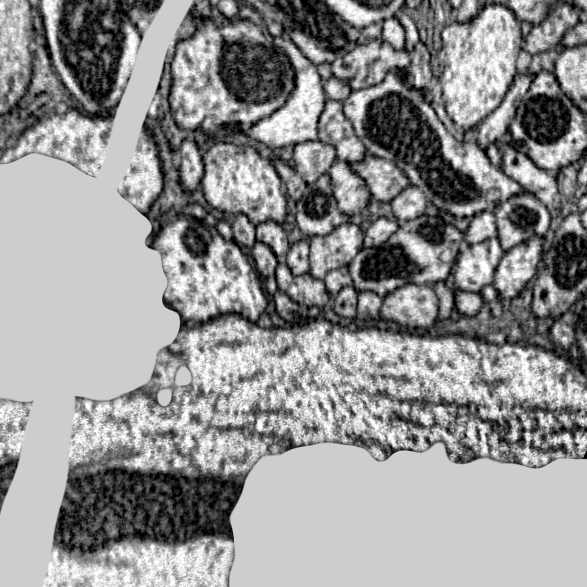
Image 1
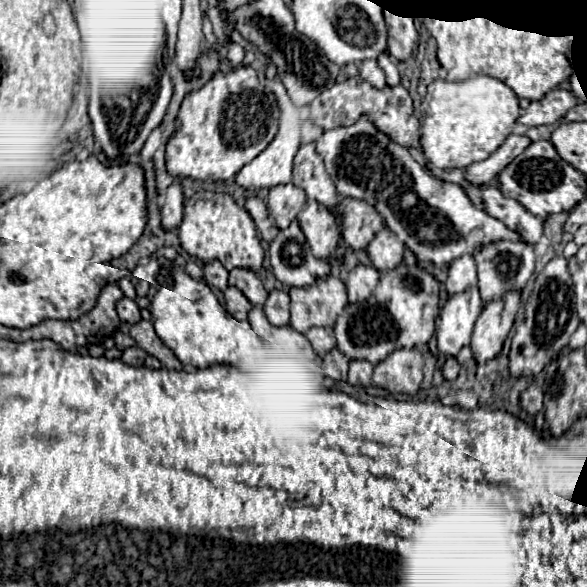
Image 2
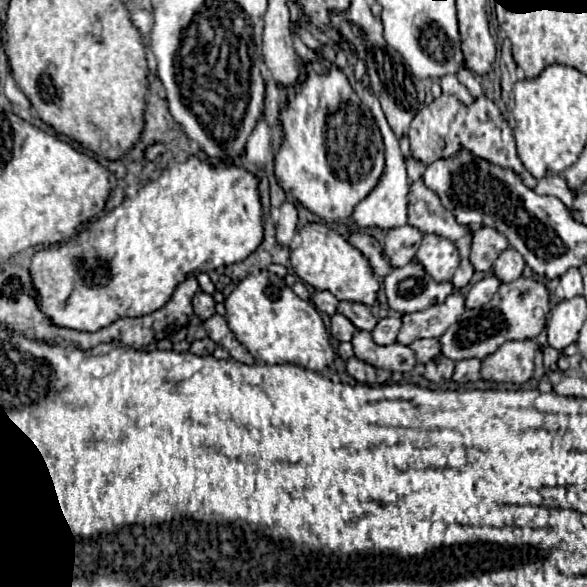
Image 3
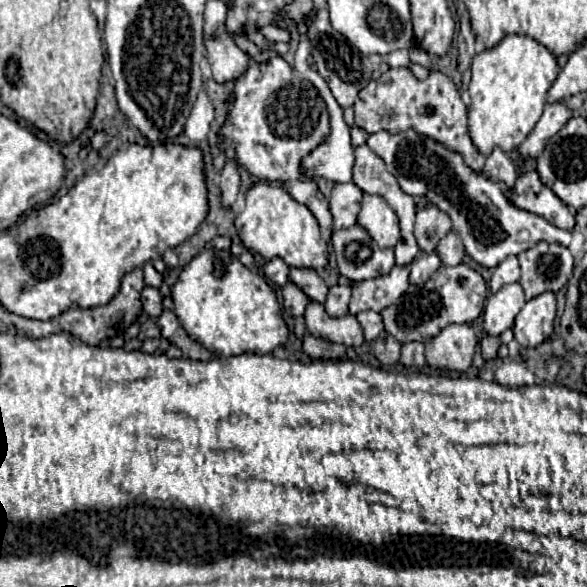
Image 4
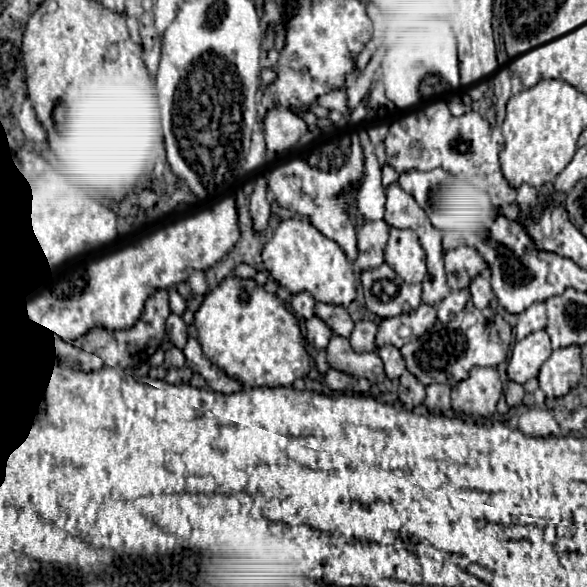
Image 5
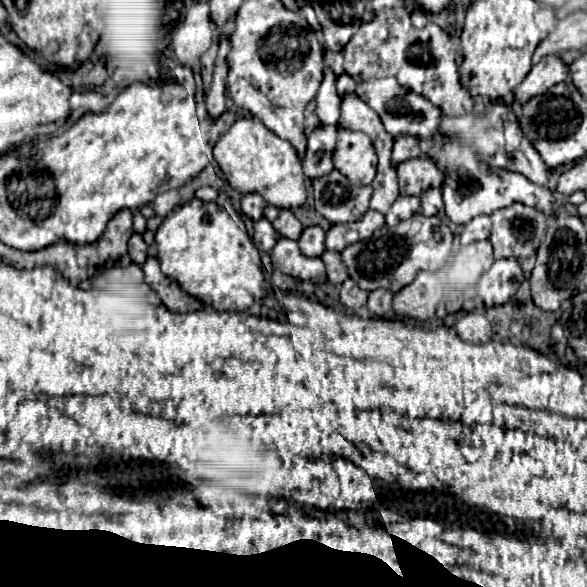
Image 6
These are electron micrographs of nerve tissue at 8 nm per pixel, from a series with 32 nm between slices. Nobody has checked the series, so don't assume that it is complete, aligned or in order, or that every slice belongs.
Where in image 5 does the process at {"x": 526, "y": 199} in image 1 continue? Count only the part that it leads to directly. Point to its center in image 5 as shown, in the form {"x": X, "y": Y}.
{"x": 571, "y": 319}

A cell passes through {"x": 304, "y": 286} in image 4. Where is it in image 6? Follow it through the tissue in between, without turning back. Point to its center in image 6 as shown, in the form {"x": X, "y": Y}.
{"x": 287, "y": 225}

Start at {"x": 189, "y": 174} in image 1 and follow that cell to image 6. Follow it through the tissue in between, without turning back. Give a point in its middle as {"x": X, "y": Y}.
{"x": 215, "y": 100}

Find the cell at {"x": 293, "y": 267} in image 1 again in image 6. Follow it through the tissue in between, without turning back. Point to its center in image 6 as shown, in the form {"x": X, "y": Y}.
{"x": 313, "y": 243}

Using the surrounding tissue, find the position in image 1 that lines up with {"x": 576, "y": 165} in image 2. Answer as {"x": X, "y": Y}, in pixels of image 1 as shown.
{"x": 581, "y": 103}

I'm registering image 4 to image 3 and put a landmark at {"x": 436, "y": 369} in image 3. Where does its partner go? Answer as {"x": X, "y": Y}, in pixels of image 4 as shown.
{"x": 384, "y": 347}

